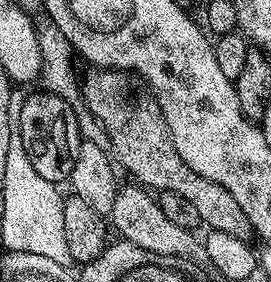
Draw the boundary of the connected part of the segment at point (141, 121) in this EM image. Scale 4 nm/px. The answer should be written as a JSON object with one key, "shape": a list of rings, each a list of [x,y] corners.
{"shape":[[[92,67],[87,71],[89,73],[82,77],[82,105],[87,112],[94,114],[98,123],[102,123],[119,168],[123,172],[125,169],[135,184],[149,191],[175,191],[182,195],[198,210],[201,222],[208,225],[209,230],[226,231],[226,235],[248,241],[254,230],[250,219],[246,219],[246,211],[242,211],[238,199],[234,199],[222,183],[214,183],[214,179],[198,175],[194,167],[186,167],[182,155],[178,155],[174,147],[162,107],[142,84],[141,78],[122,69]]]}

